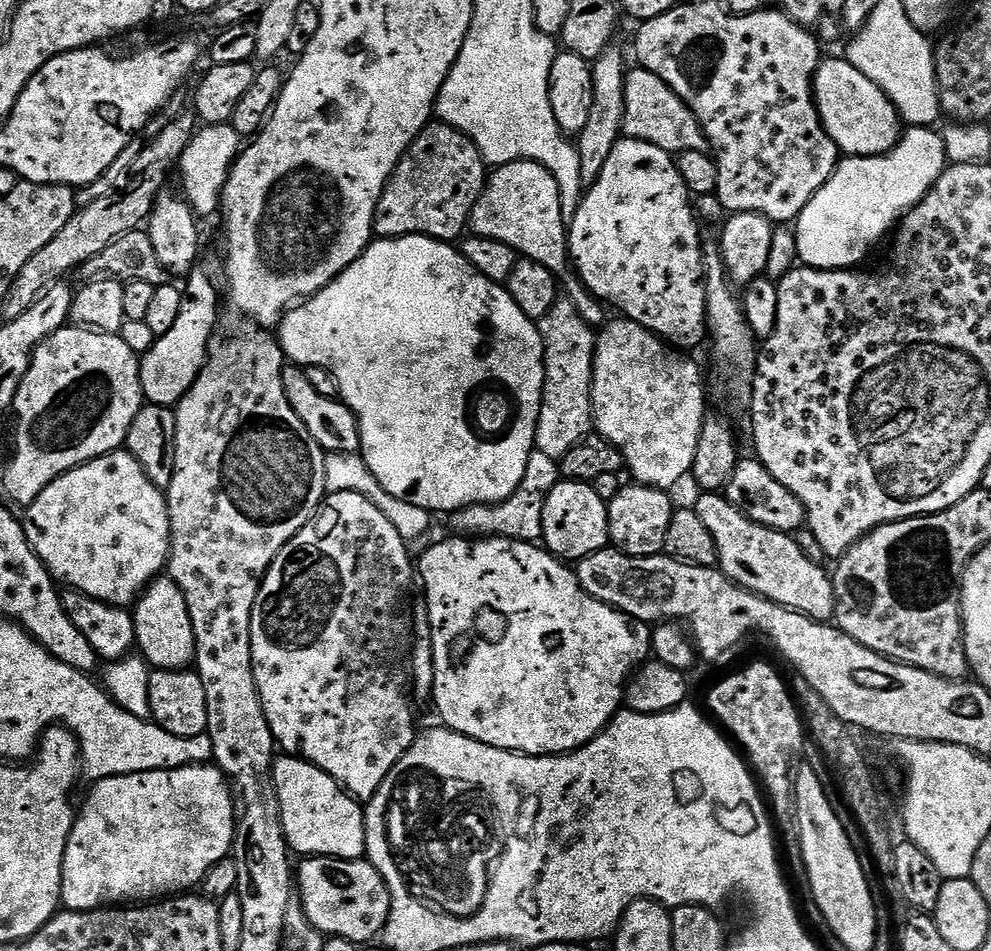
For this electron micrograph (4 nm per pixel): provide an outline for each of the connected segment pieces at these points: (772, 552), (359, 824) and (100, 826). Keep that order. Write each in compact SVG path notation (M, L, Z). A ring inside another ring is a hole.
M701 493L692 507L715 540L719 550L719 571L733 584L773 600L783 608L793 608L811 620L828 622L833 619L836 599L831 575L807 558L789 533L754 523L719 493Z
M280 754L272 761L272 784L276 787L284 838L293 853L301 852L304 858L334 856L337 860L358 860L365 855L364 808L333 776L308 760Z
M215 763L111 776L91 785L84 805L75 813L62 862L60 903L69 912L105 906L156 902L192 890L215 864L229 859L236 842L238 800L233 785Z

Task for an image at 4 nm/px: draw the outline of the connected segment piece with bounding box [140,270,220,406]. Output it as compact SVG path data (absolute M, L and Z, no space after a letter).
M200 270L193 271L192 275L187 277L186 284L188 288L186 287L184 292L178 322L174 322L174 330L166 330L164 336L157 336L155 346L140 356L140 385L145 401L150 404L179 404L204 369L204 362L210 355L208 343L212 340L216 315L220 312L220 304L216 301L216 288Z

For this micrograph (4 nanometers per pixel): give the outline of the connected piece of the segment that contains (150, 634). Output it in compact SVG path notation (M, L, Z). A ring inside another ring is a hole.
M157 578L144 589L134 605L132 621L136 631L136 648L139 655L153 669L184 670L195 661L196 639L190 622L190 610L182 590L171 578Z

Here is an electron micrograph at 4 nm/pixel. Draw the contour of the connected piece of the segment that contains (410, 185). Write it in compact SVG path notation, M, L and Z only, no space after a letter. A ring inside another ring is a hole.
M429 123L384 185L372 223L375 235L380 238L430 236L433 240L459 241L469 227L472 208L485 187L486 165L475 142L448 124Z

